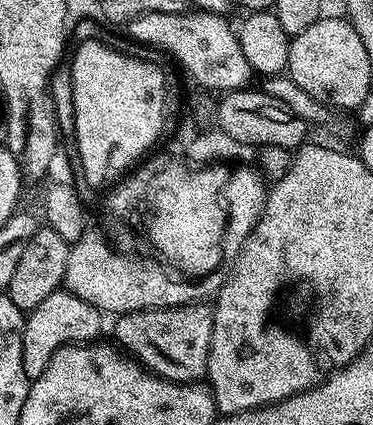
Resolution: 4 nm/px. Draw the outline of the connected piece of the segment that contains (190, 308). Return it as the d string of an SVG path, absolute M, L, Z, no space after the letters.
M208 303L184 304L174 308L145 308L142 312L122 312L117 324L116 343L140 360L150 372L177 384L200 381L209 371L209 347L213 337L213 309Z

